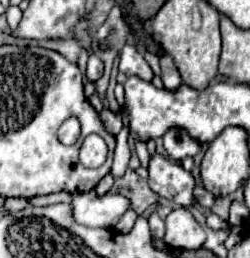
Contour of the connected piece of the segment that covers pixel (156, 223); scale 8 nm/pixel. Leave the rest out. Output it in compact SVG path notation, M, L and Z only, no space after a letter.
M151 212L151 216L149 216L149 226L151 226L153 238L161 240L161 238L163 238L163 220L159 218L157 212Z

